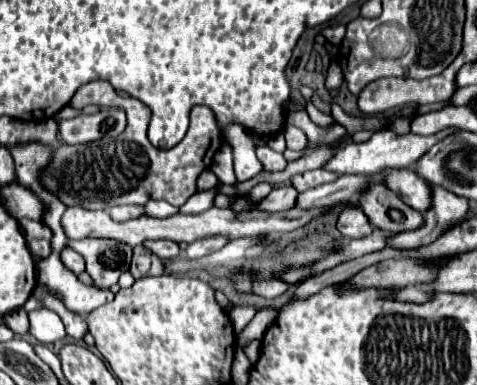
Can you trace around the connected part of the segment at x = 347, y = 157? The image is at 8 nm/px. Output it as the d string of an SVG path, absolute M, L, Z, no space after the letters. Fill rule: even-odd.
M445 128L433 136L417 136L417 134L393 134L391 130L375 132L367 142L349 142L347 146L339 148L333 158L323 166L323 170L335 172L339 176L343 174L381 174L387 168L407 168L413 164L413 160L419 160L439 138L445 138L447 134L453 134L455 128Z

